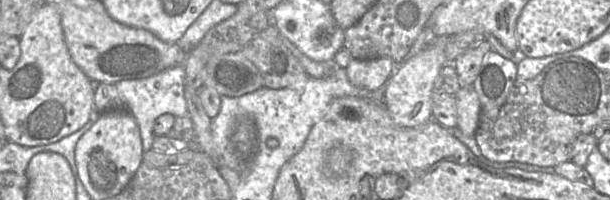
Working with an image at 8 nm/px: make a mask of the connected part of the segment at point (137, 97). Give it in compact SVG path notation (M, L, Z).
M184 64L166 69L153 76L142 79L122 80L111 83L116 86L125 108L135 117L142 139L144 152L152 148L155 137L153 125L162 114L170 113L175 117L188 116L185 99L185 67Z

